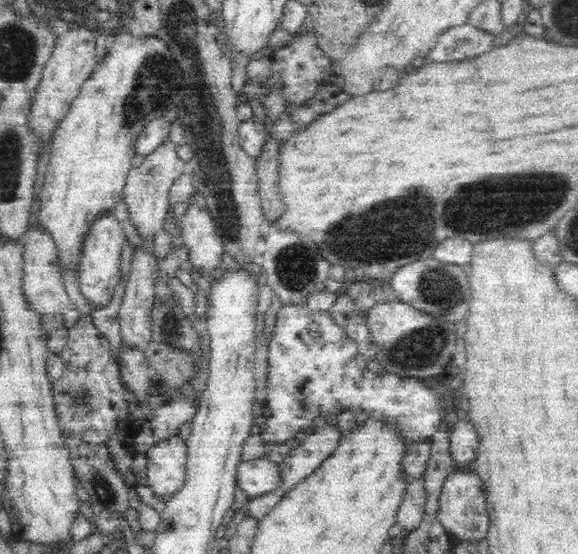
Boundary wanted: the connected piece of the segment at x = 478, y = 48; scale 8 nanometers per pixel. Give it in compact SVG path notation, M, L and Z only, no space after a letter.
M468 23L458 28L450 28L444 32L440 40L440 48L432 52L432 60L438 64L446 64L454 60L458 62L480 56L491 48L492 38L485 32L472 28Z

